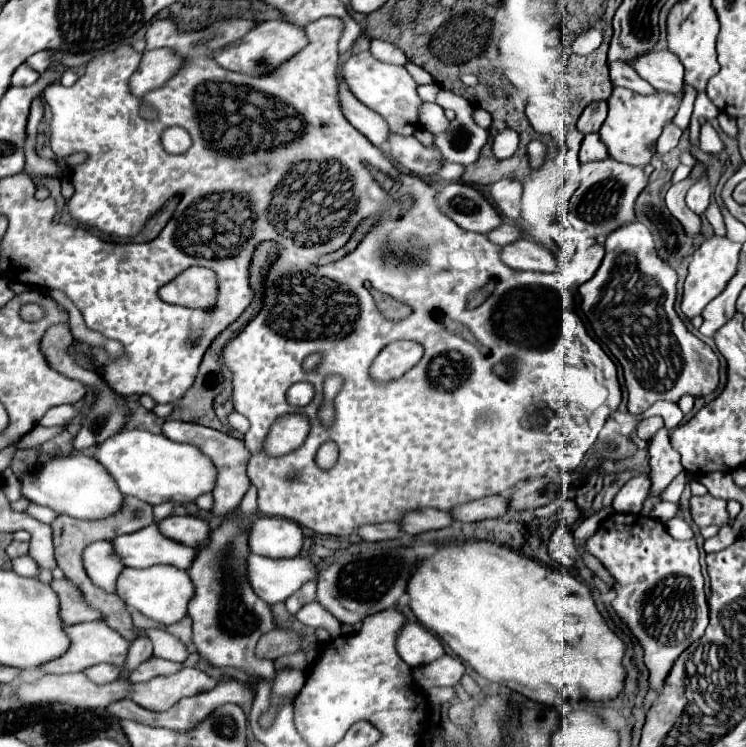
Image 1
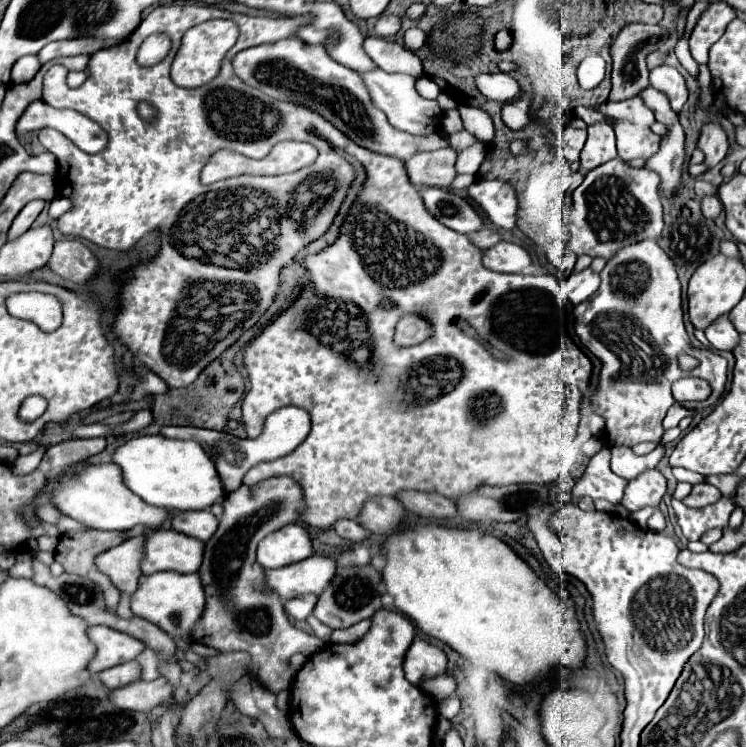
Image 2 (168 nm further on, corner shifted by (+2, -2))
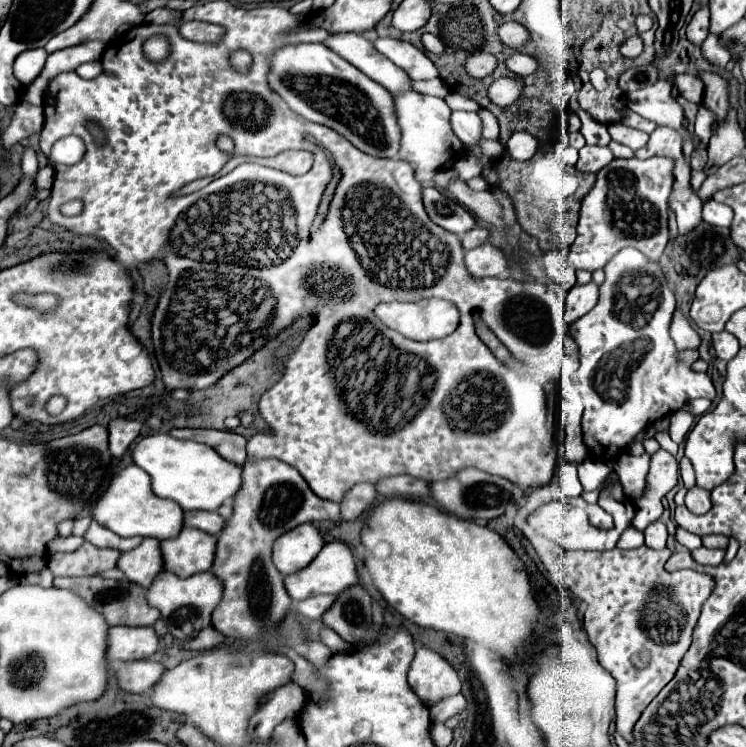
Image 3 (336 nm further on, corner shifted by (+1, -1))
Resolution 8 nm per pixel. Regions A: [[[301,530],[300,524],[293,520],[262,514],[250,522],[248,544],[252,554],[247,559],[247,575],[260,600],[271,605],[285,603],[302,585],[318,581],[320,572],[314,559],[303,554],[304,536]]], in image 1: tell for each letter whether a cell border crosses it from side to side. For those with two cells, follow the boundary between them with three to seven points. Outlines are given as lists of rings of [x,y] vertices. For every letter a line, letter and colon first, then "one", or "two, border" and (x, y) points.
A: two, border (252, 553), (270, 558), (292, 558), (295, 555), (302, 554)

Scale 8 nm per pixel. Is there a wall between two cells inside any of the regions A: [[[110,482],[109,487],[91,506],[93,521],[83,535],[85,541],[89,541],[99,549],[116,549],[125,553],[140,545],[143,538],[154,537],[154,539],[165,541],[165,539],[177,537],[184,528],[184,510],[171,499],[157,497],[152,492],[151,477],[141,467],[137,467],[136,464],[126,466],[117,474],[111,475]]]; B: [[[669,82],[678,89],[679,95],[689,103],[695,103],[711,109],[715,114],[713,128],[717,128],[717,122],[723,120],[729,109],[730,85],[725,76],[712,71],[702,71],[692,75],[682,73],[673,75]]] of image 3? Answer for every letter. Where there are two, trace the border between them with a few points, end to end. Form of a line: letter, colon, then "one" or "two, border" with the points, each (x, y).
A: two, border (93, 520), (95, 519), (121, 536), (139, 535), (142, 538)
B: two, border (699, 74), (704, 86), (703, 105)

